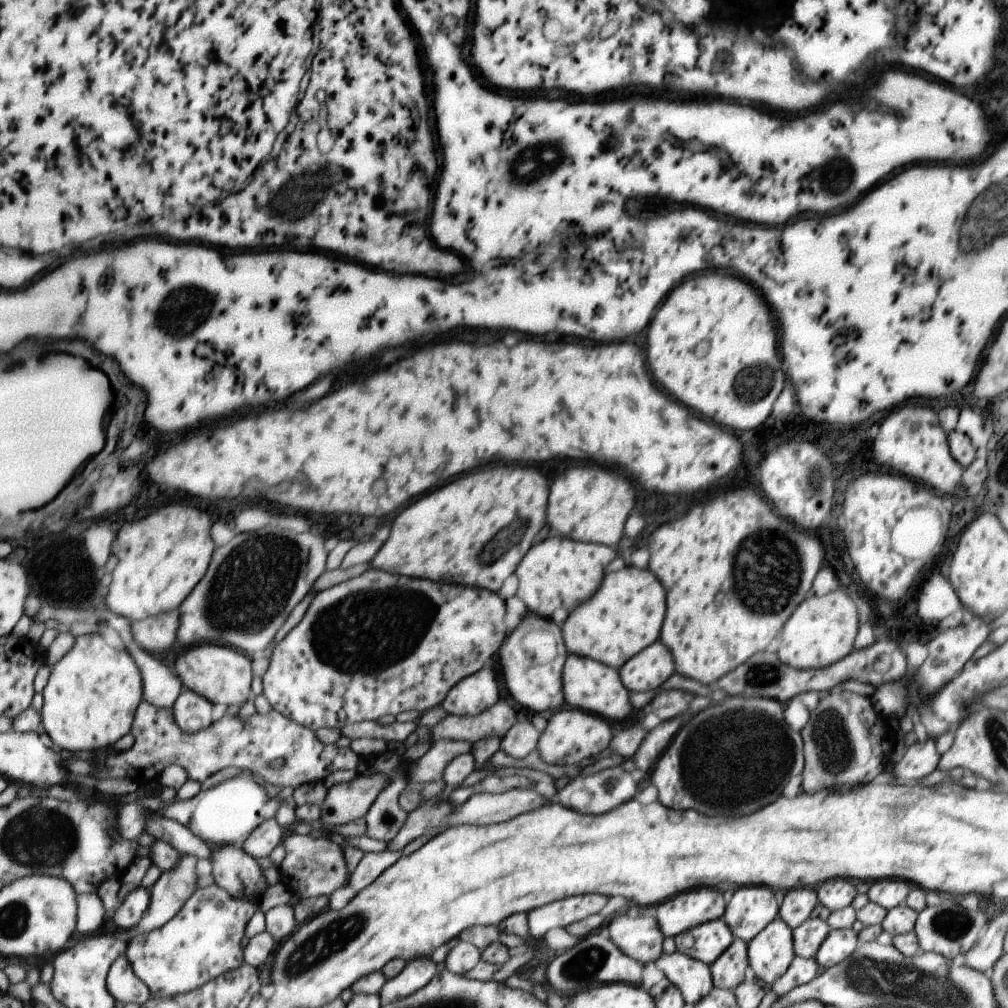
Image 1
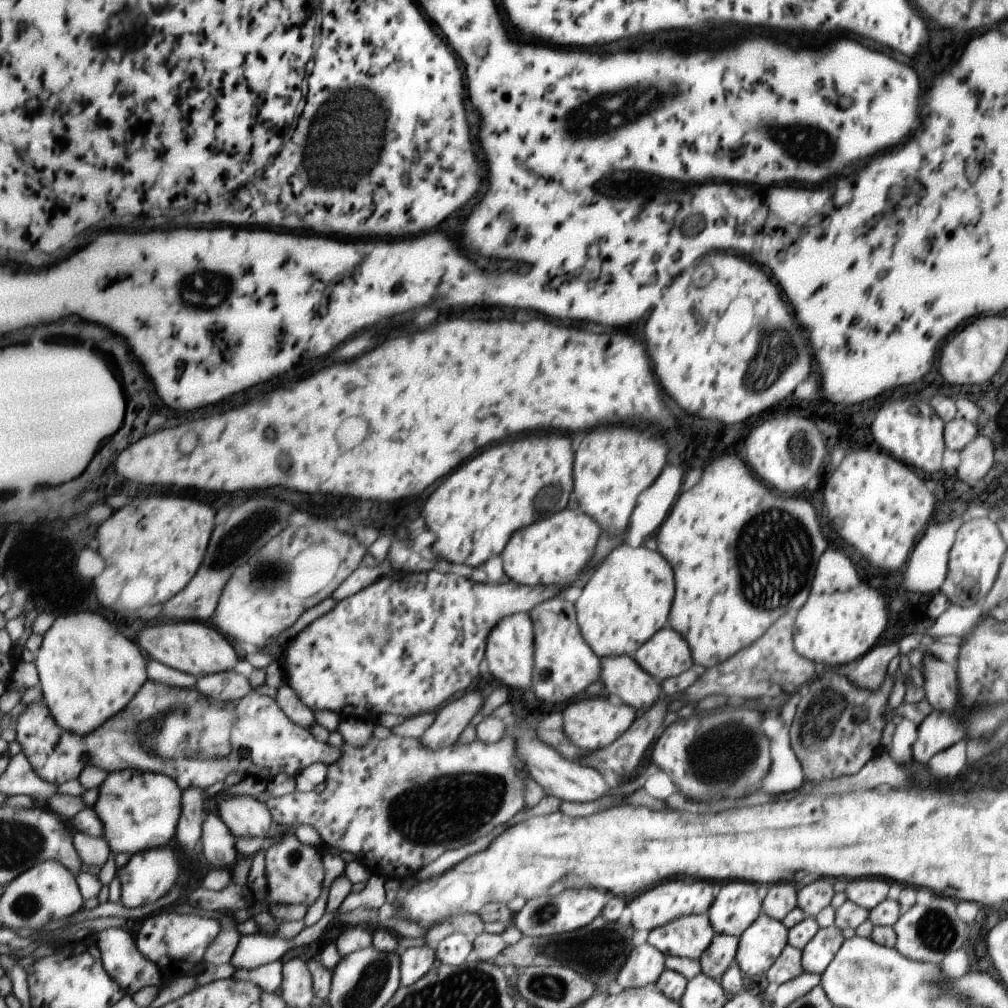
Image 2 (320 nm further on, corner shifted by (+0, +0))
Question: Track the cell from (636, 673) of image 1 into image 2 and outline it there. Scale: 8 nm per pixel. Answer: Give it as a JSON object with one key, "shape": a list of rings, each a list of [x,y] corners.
{"shape":[[[667,626],[639,646],[632,658],[647,674],[661,682],[689,670],[693,656],[689,649],[683,635]]]}

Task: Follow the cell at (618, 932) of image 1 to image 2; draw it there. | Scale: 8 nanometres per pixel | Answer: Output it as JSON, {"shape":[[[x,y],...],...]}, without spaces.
{"shape":[[[646,942],[631,950],[615,980],[623,989],[639,989],[655,984],[663,969],[663,954]]]}

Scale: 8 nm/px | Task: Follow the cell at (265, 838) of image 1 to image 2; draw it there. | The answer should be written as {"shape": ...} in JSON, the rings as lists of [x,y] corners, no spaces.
{"shape":[[[250,795],[221,799],[218,812],[235,836],[265,838],[273,826],[274,818],[269,807]]]}

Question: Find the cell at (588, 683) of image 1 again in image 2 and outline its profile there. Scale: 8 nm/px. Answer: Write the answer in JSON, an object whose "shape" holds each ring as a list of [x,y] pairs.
{"shape":[[[553,597],[527,613],[539,622],[539,642],[535,642],[535,646],[539,646],[539,658],[535,658],[535,666],[539,666],[539,670],[535,670],[535,686],[530,688],[539,700],[549,704],[567,702],[601,676],[599,656],[582,637],[573,605],[564,598]]]}

